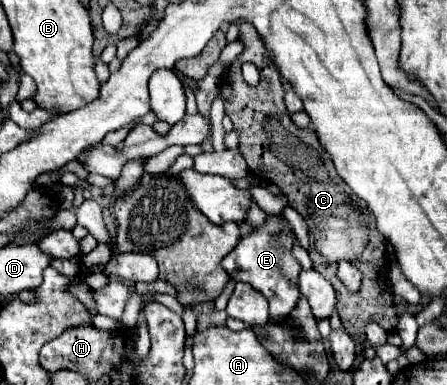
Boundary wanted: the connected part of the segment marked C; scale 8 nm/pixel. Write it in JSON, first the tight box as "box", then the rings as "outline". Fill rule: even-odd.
{"box":[221,21,399,361],"outline":[[[237,21],[239,23],[239,29],[241,29],[241,35],[239,39],[245,43],[245,49],[243,53],[231,63],[231,69],[229,69],[229,75],[223,83],[223,89],[221,89],[221,97],[225,101],[225,111],[227,115],[231,117],[233,121],[233,129],[239,131],[241,135],[241,141],[239,141],[239,151],[241,155],[245,157],[249,169],[257,175],[261,175],[265,181],[271,181],[275,183],[283,195],[289,197],[289,205],[303,215],[303,219],[307,221],[309,225],[309,241],[311,241],[311,247],[309,247],[309,255],[313,259],[313,269],[319,271],[325,279],[331,281],[331,285],[335,287],[337,291],[337,313],[343,321],[343,327],[349,331],[349,335],[353,337],[353,341],[357,343],[357,361],[361,361],[361,351],[363,351],[363,345],[361,345],[361,337],[365,335],[365,325],[375,321],[379,323],[383,329],[387,331],[395,331],[397,327],[397,321],[399,321],[399,309],[397,309],[397,301],[393,297],[393,291],[389,289],[389,283],[385,281],[387,277],[387,263],[385,263],[385,247],[387,247],[387,241],[383,239],[383,235],[379,235],[377,227],[375,227],[375,217],[373,213],[369,211],[369,207],[353,195],[353,191],[347,187],[347,183],[343,183],[331,163],[331,157],[327,155],[327,151],[323,151],[323,145],[319,143],[319,137],[315,135],[315,129],[313,127],[307,127],[307,129],[299,129],[287,109],[285,109],[285,103],[283,103],[283,83],[281,83],[281,75],[279,75],[279,69],[277,65],[273,63],[273,59],[269,57],[267,49],[265,49],[265,43],[263,39],[259,39],[259,33],[257,29],[249,23],[249,21]],[[245,61],[251,61],[257,65],[259,69],[259,75],[261,75],[261,81],[257,87],[249,87],[241,75],[241,63]],[[345,259],[349,263],[353,263],[355,267],[361,269],[363,273],[363,285],[357,293],[349,293],[341,281],[335,277],[335,271],[337,271],[337,263]]]}

